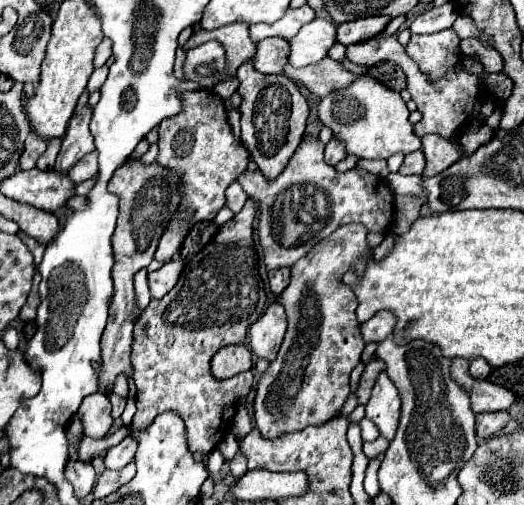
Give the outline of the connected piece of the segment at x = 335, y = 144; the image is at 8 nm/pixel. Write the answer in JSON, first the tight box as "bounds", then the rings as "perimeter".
{"bounds":[324,136,346,166],"perimeter":[[[332,136],[332,140],[326,144],[324,148],[324,160],[332,166],[336,166],[340,160],[346,158],[346,146],[342,140],[338,140],[336,136]]]}

